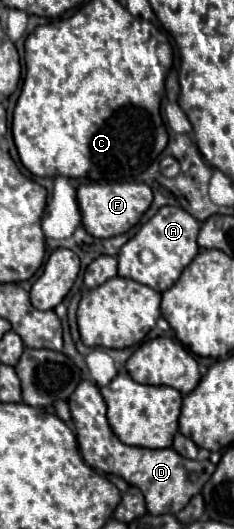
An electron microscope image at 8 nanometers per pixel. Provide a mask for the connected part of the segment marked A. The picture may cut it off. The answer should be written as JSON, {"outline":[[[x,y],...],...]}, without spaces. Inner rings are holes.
{"outline":[[[162,206],[146,224],[142,224],[142,228],[122,246],[120,254],[118,254],[118,276],[122,278],[130,278],[136,280],[140,284],[150,286],[156,292],[164,292],[168,290],[182,274],[182,270],[196,258],[196,254],[200,252],[198,244],[196,244],[196,236],[200,230],[200,222],[190,216],[188,212],[184,212],[178,206]],[[148,248],[154,254],[154,262],[152,264],[142,264],[140,262],[140,252]]]}

